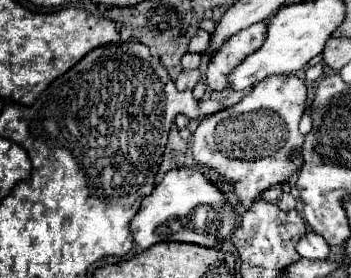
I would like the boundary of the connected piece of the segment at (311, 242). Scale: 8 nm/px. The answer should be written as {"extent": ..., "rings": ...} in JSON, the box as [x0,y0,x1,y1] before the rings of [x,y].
{"extent":[296,231,330,259],"rings":[[[308,231],[306,235],[304,235],[304,241],[300,241],[298,245],[296,245],[296,251],[300,253],[300,257],[304,257],[304,259],[328,259],[328,255],[330,255],[330,245],[318,235],[318,233],[312,233],[312,231]]]}

